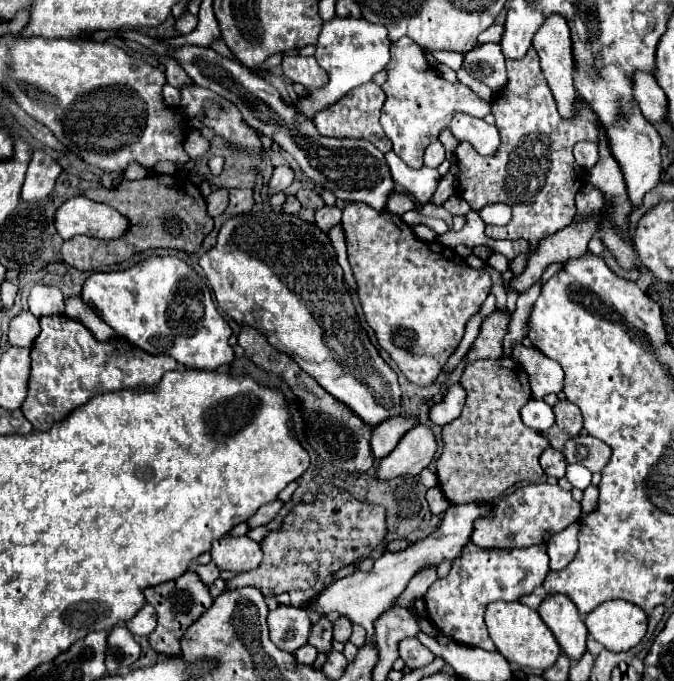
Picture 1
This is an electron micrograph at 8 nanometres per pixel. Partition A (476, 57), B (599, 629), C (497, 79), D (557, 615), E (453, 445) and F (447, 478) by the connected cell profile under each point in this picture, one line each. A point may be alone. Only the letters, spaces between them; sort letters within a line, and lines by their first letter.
A C
B
D
E F

